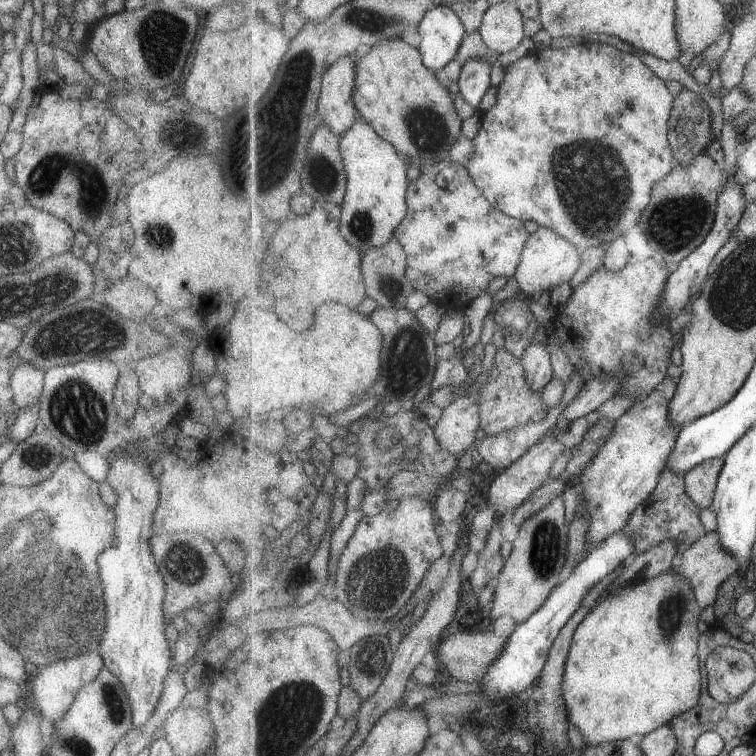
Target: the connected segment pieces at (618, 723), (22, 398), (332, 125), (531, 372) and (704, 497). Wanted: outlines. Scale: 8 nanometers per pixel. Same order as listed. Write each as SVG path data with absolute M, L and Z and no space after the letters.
M675 571L662 572L650 579L641 578L641 582L633 584L617 591L609 593L598 601L597 606L585 617L585 620L577 627L572 647L566 662L564 674L564 697L568 708L568 718L575 724L584 742L589 745L602 745L614 740L625 740L635 736L644 737L660 726L669 724L675 717L694 709L699 704L704 688L706 687L706 676L702 674L702 660L700 658L700 642L704 627L701 620L701 607L698 596L695 594L692 580Z
M15 361L10 372L10 389L17 408L39 401L44 372L29 362Z
M355 55L337 60L327 69L322 80L322 93L318 102L320 123L327 125L339 138L360 117L354 101L354 86L358 77Z
M541 341L531 343L521 359L530 387L534 391L543 392L554 377L552 358L547 344L542 344Z
M725 456L700 462L686 474L687 494L701 507L709 508L714 501L715 491L723 467Z

